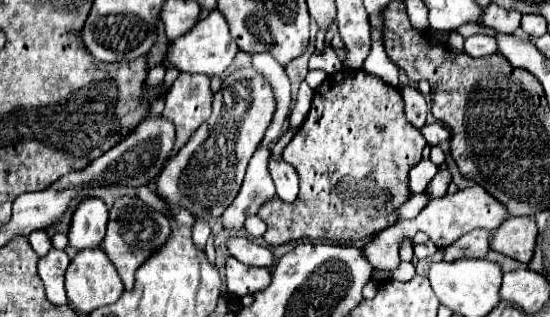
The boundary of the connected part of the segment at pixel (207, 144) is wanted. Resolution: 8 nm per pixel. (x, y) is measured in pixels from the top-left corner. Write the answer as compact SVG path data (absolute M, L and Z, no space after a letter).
M238 69L224 77L222 89L214 95L212 115L198 127L190 143L170 159L160 177L158 191L162 197L184 205L196 217L220 217L236 199L250 157L258 149L276 111L276 99L270 83L254 69Z

